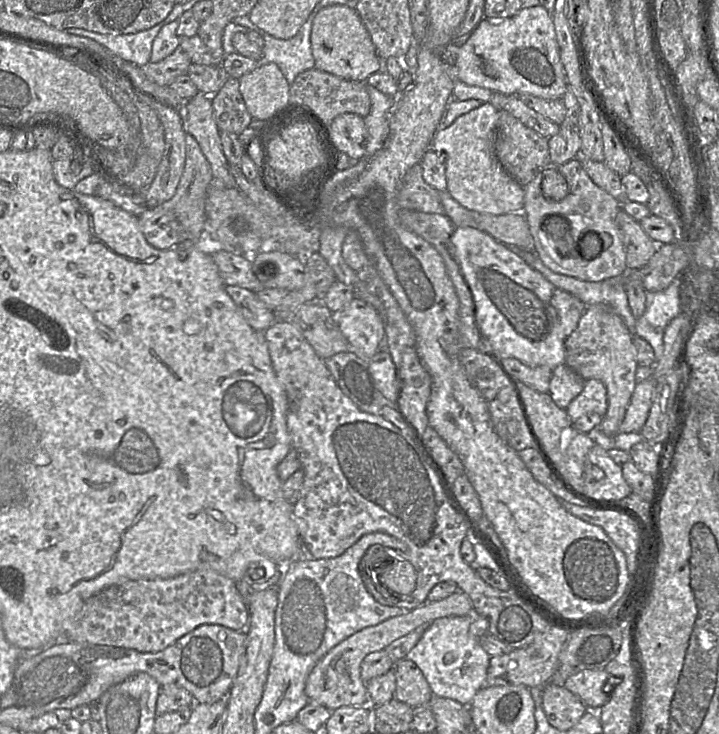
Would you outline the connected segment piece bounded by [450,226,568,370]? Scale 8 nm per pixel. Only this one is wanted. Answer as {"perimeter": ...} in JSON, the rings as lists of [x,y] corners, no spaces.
{"perimeter":[[[462,226],[455,227],[450,237],[450,246],[452,253],[459,264],[463,278],[465,279],[473,297],[476,324],[484,341],[493,350],[495,359],[514,358],[530,367],[545,366],[550,370],[553,370],[556,366],[565,363],[565,340],[568,336],[565,336],[563,324],[559,319],[557,310],[552,305],[552,297],[556,290],[555,286],[539,271],[530,267],[519,255],[511,251],[507,246],[476,228]]]}

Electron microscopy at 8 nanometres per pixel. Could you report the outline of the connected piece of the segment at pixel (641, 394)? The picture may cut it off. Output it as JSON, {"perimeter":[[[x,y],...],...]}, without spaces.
{"perimeter":[[[653,375],[636,384],[619,433],[640,432],[648,418],[656,385],[657,379]]]}

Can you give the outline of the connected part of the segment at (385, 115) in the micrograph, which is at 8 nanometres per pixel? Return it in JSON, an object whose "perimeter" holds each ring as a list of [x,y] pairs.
{"perimeter":[[[367,83],[366,88],[371,99],[371,110],[364,117],[369,136],[366,145],[366,155],[363,158],[370,158],[383,147],[388,138],[395,97],[387,96]]]}

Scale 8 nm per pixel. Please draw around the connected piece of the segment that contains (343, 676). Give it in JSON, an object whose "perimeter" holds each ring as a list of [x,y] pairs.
{"perimeter":[[[457,590],[450,596],[438,601],[426,601],[421,606],[406,613],[388,618],[377,625],[361,629],[347,637],[329,650],[309,673],[305,694],[310,702],[316,702],[333,711],[342,706],[369,705],[366,683],[361,679],[361,663],[366,655],[385,649],[393,641],[407,635],[423,624],[448,616],[465,616],[473,614],[473,606],[467,594]]]}

